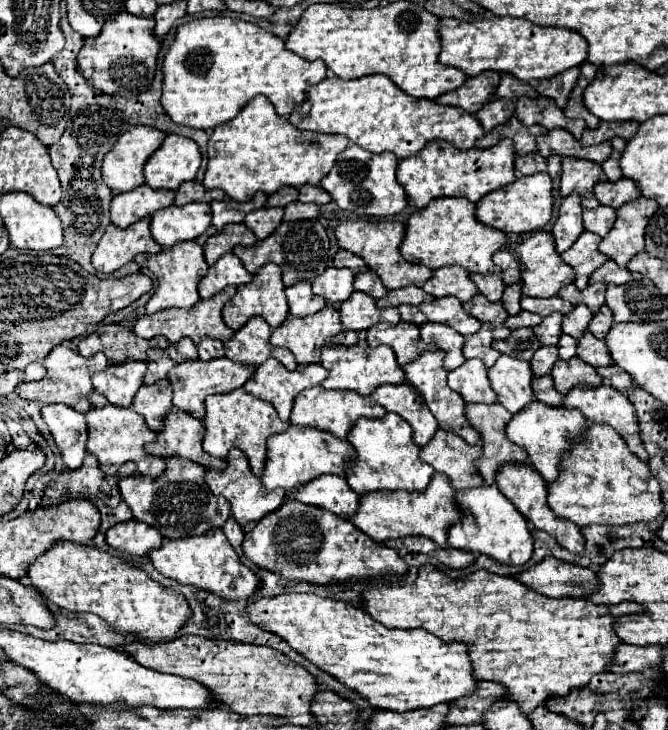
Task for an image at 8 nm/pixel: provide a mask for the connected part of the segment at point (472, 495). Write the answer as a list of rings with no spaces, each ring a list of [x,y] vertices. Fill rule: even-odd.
[[[497,484],[479,486],[471,490],[455,492],[455,504],[459,502],[461,518],[449,528],[449,544],[459,550],[489,554],[501,564],[523,566],[533,554],[533,538],[523,514],[499,492]]]

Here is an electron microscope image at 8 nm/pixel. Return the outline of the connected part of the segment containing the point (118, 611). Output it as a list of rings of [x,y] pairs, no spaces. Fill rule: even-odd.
[[[57,542],[29,566],[31,584],[53,604],[69,612],[91,612],[107,620],[123,634],[151,642],[175,638],[191,616],[191,608],[179,590],[163,588],[145,570],[95,546]]]

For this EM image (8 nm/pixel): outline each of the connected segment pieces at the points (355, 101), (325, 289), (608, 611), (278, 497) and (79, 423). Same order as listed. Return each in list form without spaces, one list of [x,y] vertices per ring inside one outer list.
[[[379,74],[361,80],[341,80],[337,76],[321,80],[311,86],[305,102],[295,108],[289,122],[299,130],[343,134],[365,150],[375,154],[393,152],[399,160],[413,156],[431,140],[445,140],[459,150],[469,150],[485,134],[473,114],[441,106],[435,100],[415,100]]]
[[[327,268],[313,280],[313,292],[331,302],[345,302],[353,294],[353,272],[347,268]]]
[[[423,564],[413,584],[379,584],[361,590],[361,606],[387,628],[423,628],[443,642],[463,642],[469,646],[469,658],[475,680],[491,680],[505,686],[505,698],[515,700],[523,714],[533,712],[547,698],[565,696],[571,688],[583,688],[595,674],[607,672],[619,638],[613,632],[613,622],[625,614],[639,614],[643,606],[623,602],[617,606],[593,604],[583,598],[547,598],[539,596],[525,584],[509,576],[497,576],[487,570],[477,570],[461,578],[449,578],[445,572]]]
[[[231,448],[231,452],[227,454],[227,468],[225,470],[207,470],[205,482],[209,484],[209,488],[215,496],[223,496],[229,500],[231,512],[241,526],[245,526],[249,522],[259,522],[269,512],[277,510],[285,500],[285,492],[281,488],[277,488],[277,490],[265,490],[263,488],[261,478],[257,478],[251,472],[245,454],[239,448]]]
[[[49,404],[41,408],[41,416],[49,426],[49,432],[61,452],[67,468],[75,470],[85,458],[87,444],[87,424],[85,414],[67,408],[65,404]]]

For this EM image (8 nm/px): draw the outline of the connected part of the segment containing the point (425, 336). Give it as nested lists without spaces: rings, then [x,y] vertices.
[[[425,322],[419,326],[419,334],[421,334],[421,340],[425,344],[433,344],[435,348],[443,350],[445,352],[445,358],[443,358],[443,368],[449,372],[449,370],[455,370],[457,366],[461,366],[465,362],[463,354],[461,354],[461,346],[463,346],[463,336],[459,336],[459,332],[455,332],[453,328],[447,328],[443,324],[431,324],[431,322]]]

